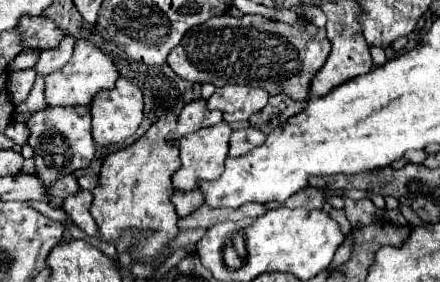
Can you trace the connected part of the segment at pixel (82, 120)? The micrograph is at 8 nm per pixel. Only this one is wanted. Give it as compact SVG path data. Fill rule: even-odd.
M45 106L43 110L31 114L27 128L27 144L35 150L37 176L43 178L45 188L49 182L53 182L53 178L87 168L95 156L95 142L91 136L91 106Z

